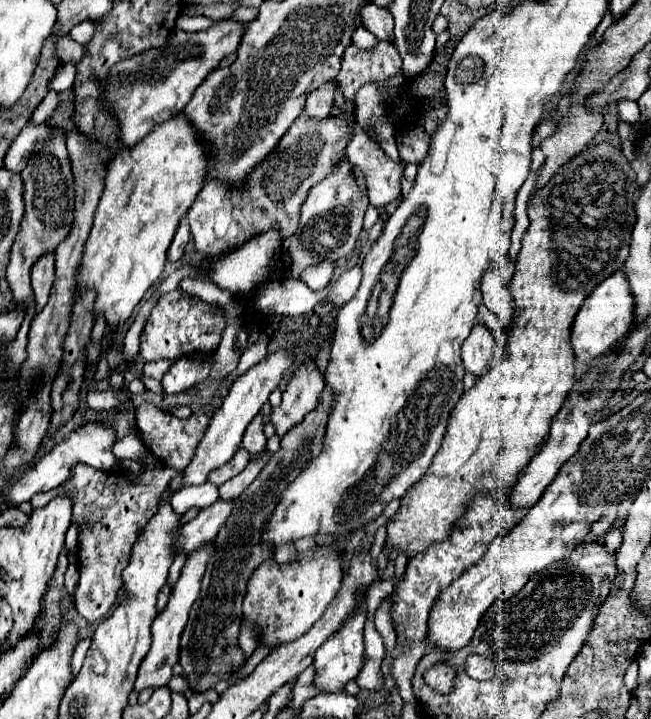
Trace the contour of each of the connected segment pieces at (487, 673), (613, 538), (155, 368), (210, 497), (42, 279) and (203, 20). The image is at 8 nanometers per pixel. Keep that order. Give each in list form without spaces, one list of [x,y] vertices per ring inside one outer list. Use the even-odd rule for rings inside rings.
[[[470,655],[464,661],[464,667],[466,667],[466,675],[470,679],[476,679],[476,681],[486,681],[486,679],[492,679],[498,675],[492,659],[482,657],[482,655]]]
[[[620,526],[618,529],[613,529],[603,535],[603,543],[608,551],[615,552],[622,542],[622,531],[623,527]]]
[[[160,359],[160,361],[150,361],[144,365],[144,375],[148,377],[154,377],[154,379],[160,379],[170,367],[170,361],[168,359]]]
[[[212,483],[196,485],[196,487],[182,487],[172,495],[172,505],[184,515],[190,509],[202,509],[204,505],[212,505],[218,499],[218,487]]]
[[[44,253],[34,265],[32,265],[32,291],[34,291],[34,305],[36,309],[42,309],[48,301],[52,283],[54,283],[54,253]]]
[[[178,17],[176,25],[184,29],[186,33],[198,33],[202,29],[208,29],[212,25],[212,19],[208,17]]]

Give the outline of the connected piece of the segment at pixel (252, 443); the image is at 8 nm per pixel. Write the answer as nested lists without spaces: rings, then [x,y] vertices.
[[[258,413],[248,425],[244,433],[242,447],[248,451],[250,461],[254,461],[254,459],[258,459],[260,455],[266,453],[265,445],[267,438],[264,435],[263,427],[263,415]]]

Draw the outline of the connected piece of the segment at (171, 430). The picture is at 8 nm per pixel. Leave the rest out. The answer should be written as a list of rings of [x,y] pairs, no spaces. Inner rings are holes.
[[[144,403],[136,409],[136,425],[140,431],[140,439],[146,445],[146,449],[164,465],[174,467],[178,471],[182,471],[184,467],[188,467],[188,463],[194,459],[194,451],[196,445],[200,443],[200,439],[204,437],[204,431],[210,423],[210,417],[202,411],[192,413],[192,417],[188,419],[176,419],[170,413],[158,411],[158,407]]]

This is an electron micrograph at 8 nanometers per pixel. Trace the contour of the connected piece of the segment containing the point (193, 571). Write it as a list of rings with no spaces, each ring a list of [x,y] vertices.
[[[206,543],[204,547],[200,547],[198,551],[194,551],[194,555],[190,555],[190,559],[186,561],[186,565],[182,569],[182,575],[180,575],[174,591],[170,593],[170,599],[168,599],[166,609],[154,619],[154,623],[152,623],[152,645],[150,645],[148,655],[140,663],[138,677],[136,677],[136,683],[134,683],[134,691],[136,693],[142,693],[148,687],[160,689],[160,687],[166,687],[168,685],[168,681],[172,677],[172,667],[178,661],[180,635],[182,635],[182,631],[186,627],[190,607],[198,599],[198,595],[200,595],[200,579],[204,575],[204,569],[206,569],[208,559],[212,557],[212,551],[214,551],[214,543]]]

